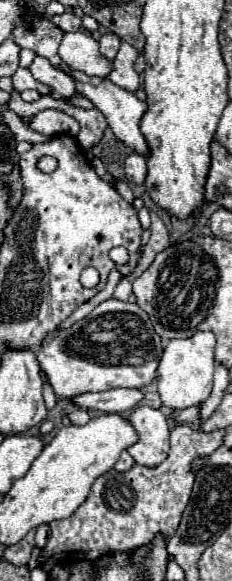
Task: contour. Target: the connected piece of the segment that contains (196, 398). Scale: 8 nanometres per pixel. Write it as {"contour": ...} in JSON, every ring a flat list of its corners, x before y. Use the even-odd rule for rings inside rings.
{"contour":[[196,332,190,338,174,338,164,348,158,366,158,390,162,404,174,410,184,410,196,406,210,396,212,376,214,376,214,346,216,336,212,332]]}

